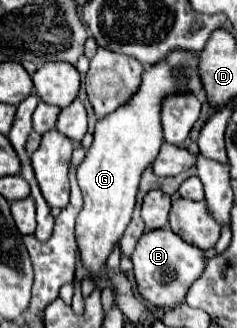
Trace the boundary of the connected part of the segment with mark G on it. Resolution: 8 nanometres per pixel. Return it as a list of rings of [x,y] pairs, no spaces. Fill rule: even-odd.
[[[183,50],[171,54],[165,62],[159,62],[157,66],[145,70],[143,84],[137,90],[137,94],[127,104],[117,108],[113,114],[101,118],[95,126],[93,144],[77,170],[77,182],[83,190],[85,204],[81,208],[75,228],[81,264],[93,280],[99,280],[109,254],[123,238],[135,208],[139,178],[143,170],[159,154],[159,146],[163,142],[159,116],[161,98],[177,90],[197,92],[197,96],[203,96],[201,78],[197,72],[197,56],[185,54]]]

